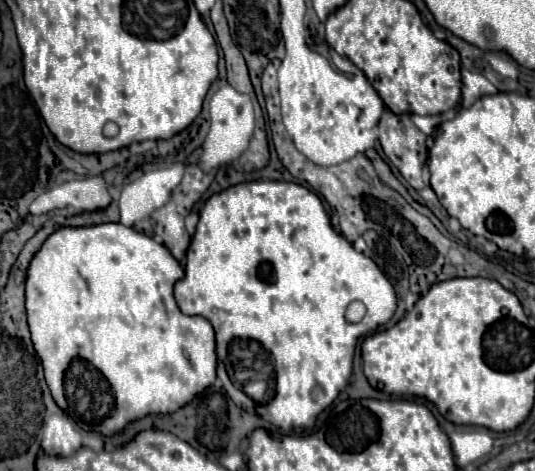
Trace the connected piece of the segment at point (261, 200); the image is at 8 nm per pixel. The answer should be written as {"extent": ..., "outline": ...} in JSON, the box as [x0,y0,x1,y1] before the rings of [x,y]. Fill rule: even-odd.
{"extent":[175,180,397,434],"outline":[[[263,180],[263,182],[245,182],[245,184],[237,184],[231,186],[219,194],[213,194],[201,214],[199,214],[199,224],[197,224],[197,232],[191,240],[191,246],[187,250],[187,266],[185,266],[185,276],[181,282],[175,284],[175,298],[177,304],[181,308],[183,314],[187,316],[203,316],[207,318],[213,328],[215,328],[215,336],[217,336],[217,356],[219,360],[225,360],[227,372],[229,376],[233,376],[241,386],[245,386],[249,380],[265,380],[269,384],[269,390],[265,394],[263,402],[257,402],[255,412],[275,424],[277,428],[281,428],[285,434],[291,430],[303,430],[303,428],[313,428],[317,422],[317,416],[329,408],[333,404],[333,400],[339,396],[339,392],[349,384],[349,376],[353,372],[353,356],[355,356],[355,348],[359,338],[371,334],[377,330],[377,326],[387,324],[391,320],[391,316],[397,310],[397,300],[395,300],[395,290],[391,286],[391,282],[383,276],[383,272],[379,270],[379,266],[363,256],[361,252],[357,252],[353,248],[351,242],[347,242],[343,236],[335,234],[329,216],[319,200],[319,196],[315,192],[311,192],[309,188],[303,188],[295,182],[271,182],[271,180]],[[353,300],[361,300],[367,308],[367,318],[363,318],[359,324],[349,324],[345,320],[345,308],[353,302]]]}

